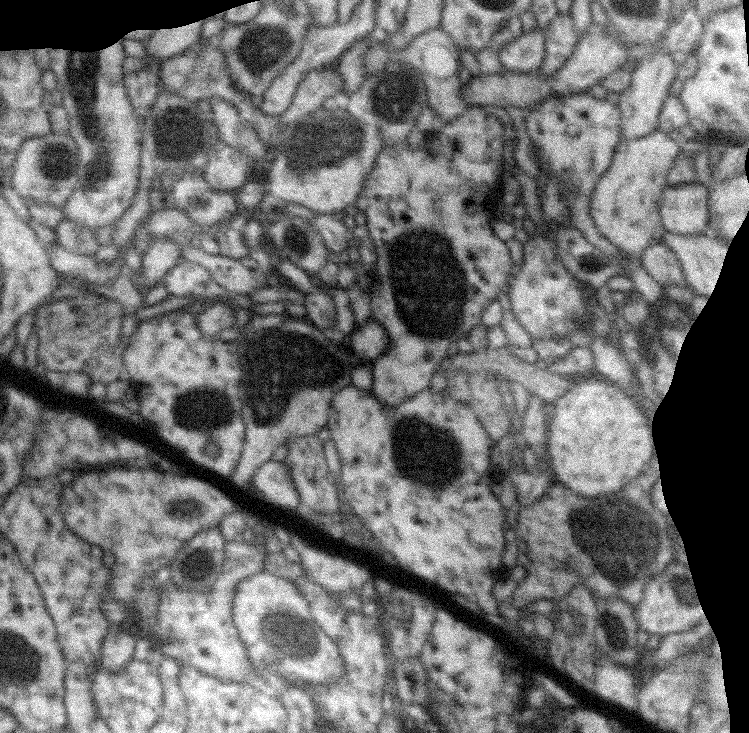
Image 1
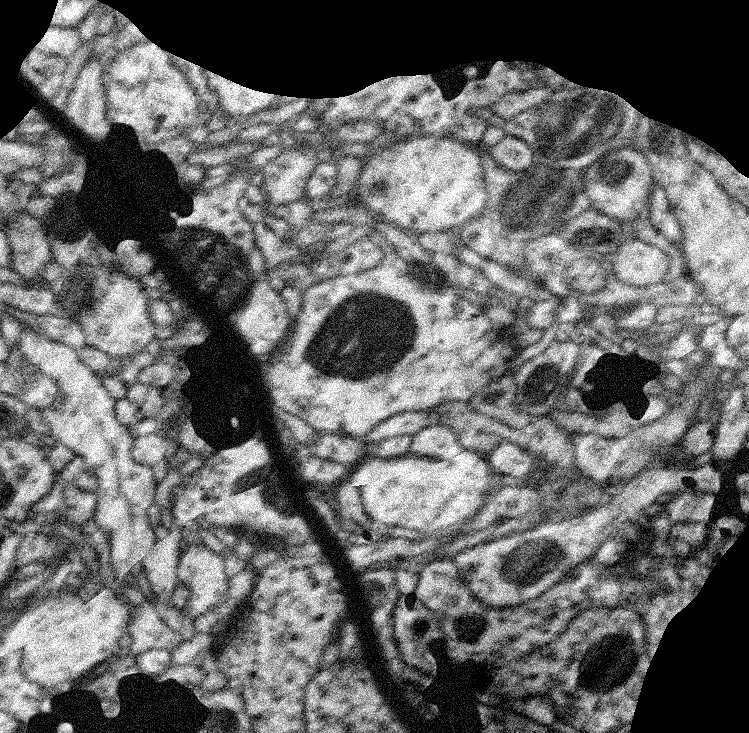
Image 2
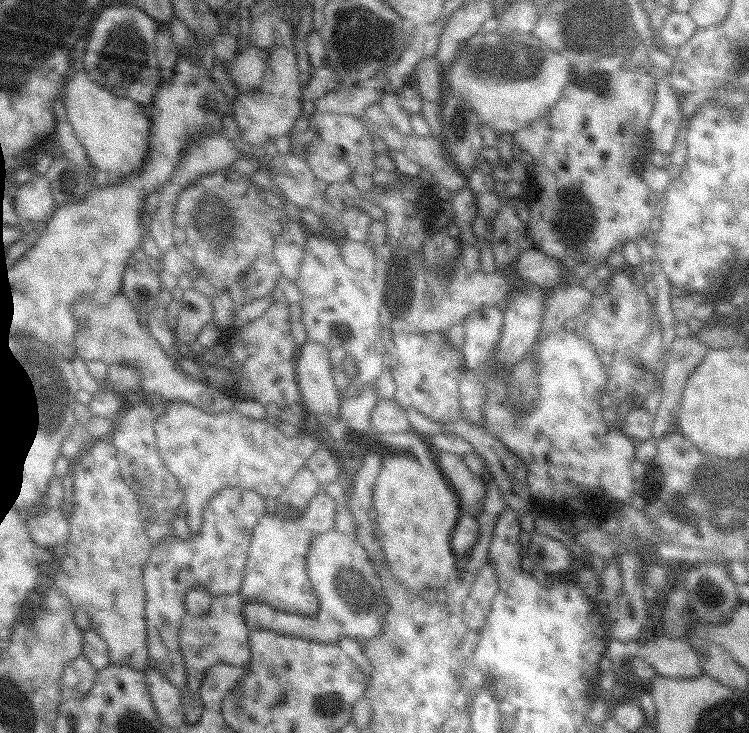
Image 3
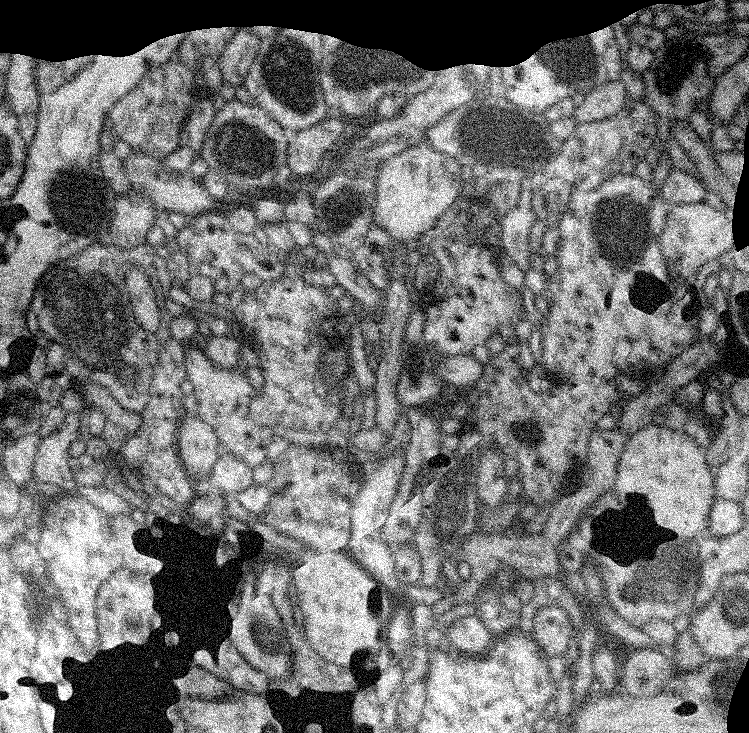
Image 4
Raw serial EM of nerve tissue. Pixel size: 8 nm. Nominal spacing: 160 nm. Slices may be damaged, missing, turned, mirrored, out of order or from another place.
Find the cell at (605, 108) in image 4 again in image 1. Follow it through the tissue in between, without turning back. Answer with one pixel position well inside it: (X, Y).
(526, 53)

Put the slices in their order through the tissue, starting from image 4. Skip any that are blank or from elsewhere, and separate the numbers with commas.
4, 3, 1, 2

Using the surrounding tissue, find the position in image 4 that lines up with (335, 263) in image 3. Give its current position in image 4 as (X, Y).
(213, 354)

